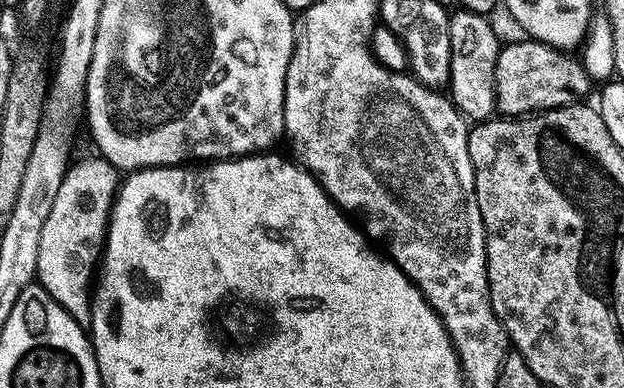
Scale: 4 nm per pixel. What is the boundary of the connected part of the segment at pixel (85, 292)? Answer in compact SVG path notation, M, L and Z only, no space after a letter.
M102 156L83 158L80 162L72 161L67 167L67 175L61 180L61 188L57 188L57 196L53 196L53 208L49 208L49 216L45 219L45 228L41 228L41 244L37 247L37 282L77 320L79 325L87 328L91 324L91 295L93 279L101 262L103 243L107 240L107 224L111 221L111 206L115 203L115 193L119 190L120 171L113 162L107 162Z

